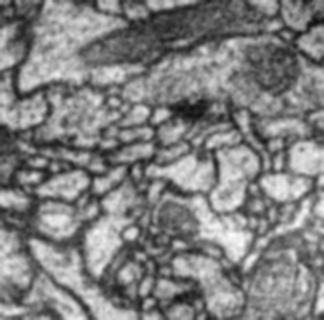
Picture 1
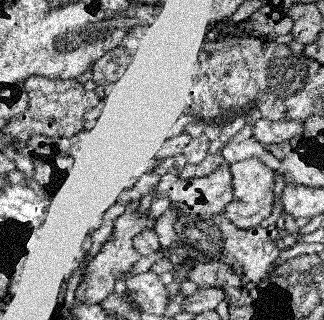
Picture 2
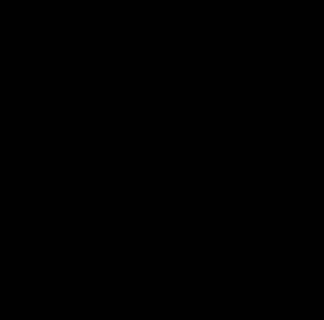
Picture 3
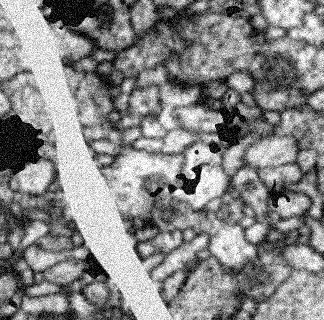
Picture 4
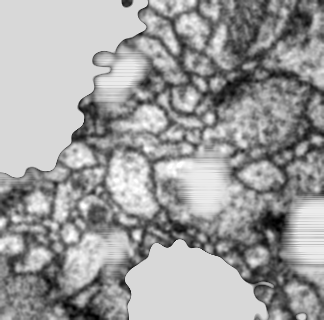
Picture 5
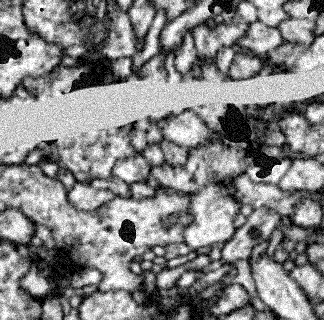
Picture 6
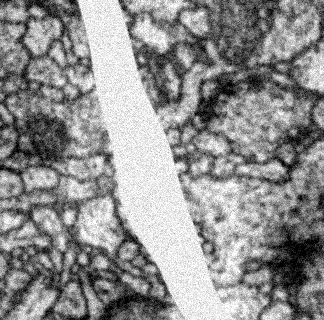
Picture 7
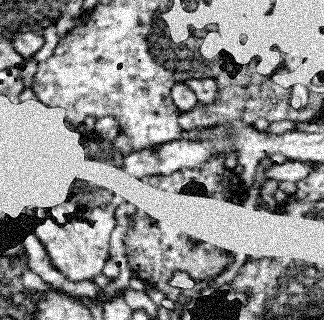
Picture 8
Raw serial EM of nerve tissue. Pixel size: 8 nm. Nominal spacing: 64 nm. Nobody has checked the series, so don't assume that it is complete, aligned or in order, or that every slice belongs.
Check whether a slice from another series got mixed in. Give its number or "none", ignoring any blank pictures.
8

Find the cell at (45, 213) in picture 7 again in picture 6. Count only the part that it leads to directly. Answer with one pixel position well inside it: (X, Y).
(261, 224)

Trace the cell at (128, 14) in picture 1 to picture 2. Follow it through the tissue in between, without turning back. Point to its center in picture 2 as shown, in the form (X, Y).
(113, 1)

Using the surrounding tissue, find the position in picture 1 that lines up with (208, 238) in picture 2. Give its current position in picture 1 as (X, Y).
(186, 225)

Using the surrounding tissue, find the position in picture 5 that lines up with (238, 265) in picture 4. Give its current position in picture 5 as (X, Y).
(86, 266)

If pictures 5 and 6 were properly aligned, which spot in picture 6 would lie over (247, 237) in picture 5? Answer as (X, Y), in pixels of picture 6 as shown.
(103, 254)

